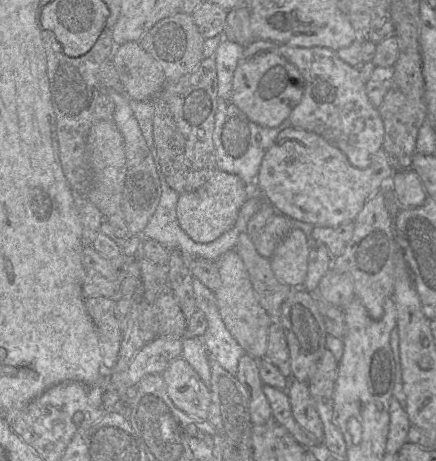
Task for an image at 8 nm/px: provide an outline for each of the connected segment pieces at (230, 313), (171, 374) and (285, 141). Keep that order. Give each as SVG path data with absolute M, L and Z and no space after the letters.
M233 249L228 251L219 258L218 270L220 286L215 290L215 297L227 330L243 348L246 355L256 360L264 359L272 320L257 299L241 257Z
M183 358L173 360L161 373L174 405L200 420L207 420L211 393L199 374Z
M298 128L283 129L273 145L266 151L251 193L257 193L261 199L270 203L278 213L292 220L317 227L337 227L352 223L364 203L380 191L381 185L389 179L395 170L384 151L378 151L372 157L367 168L354 167L347 156L321 136Z

